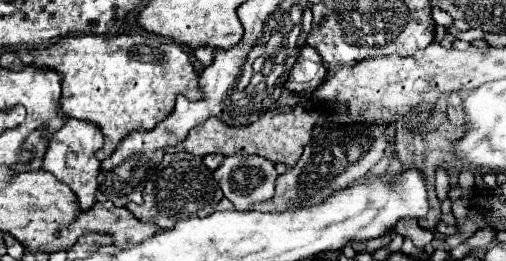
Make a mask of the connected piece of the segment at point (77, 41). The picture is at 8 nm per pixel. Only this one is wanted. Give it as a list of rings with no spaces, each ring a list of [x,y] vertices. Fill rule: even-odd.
[[[67,36],[45,50],[33,52],[31,64],[47,66],[63,74],[61,106],[65,116],[95,122],[105,136],[105,146],[99,150],[99,160],[109,158],[119,146],[119,142],[131,132],[153,130],[159,122],[163,122],[173,112],[179,92],[185,94],[185,98],[189,100],[203,98],[197,72],[183,48],[179,44],[163,44],[159,40],[149,40],[149,36]]]

